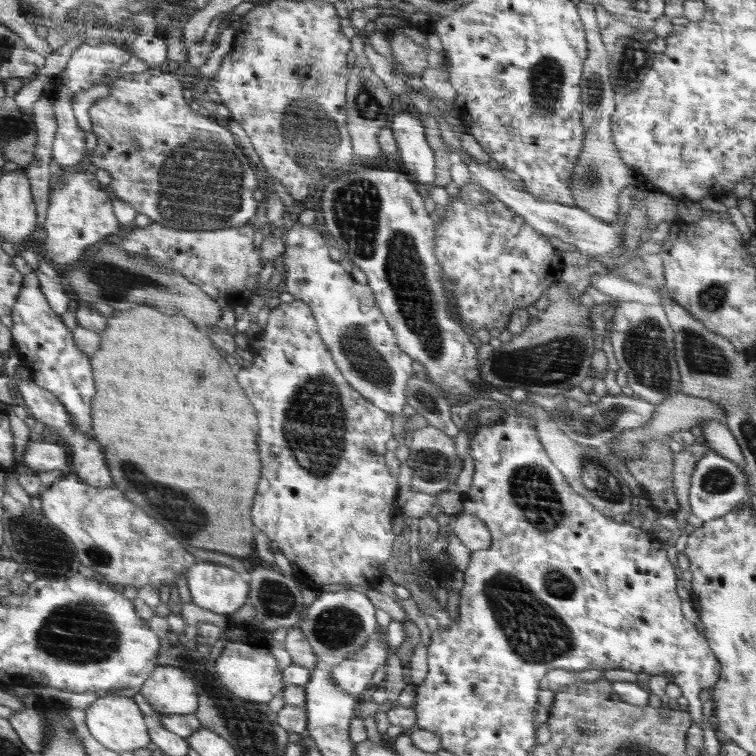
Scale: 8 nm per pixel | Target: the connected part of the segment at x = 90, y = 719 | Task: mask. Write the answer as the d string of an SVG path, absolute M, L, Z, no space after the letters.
M106 694L86 710L87 725L92 734L104 746L122 753L140 750L140 748L146 748L150 744L150 738L148 738L149 730L146 730L146 726L144 726L143 712L140 712L140 705L136 702L135 697Z

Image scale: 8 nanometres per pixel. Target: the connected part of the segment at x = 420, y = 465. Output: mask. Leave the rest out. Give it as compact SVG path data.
M434 426L414 430L411 435L410 456L407 460L410 470L412 470L410 490L425 494L437 494L448 489L452 480L458 479L464 466L463 460L460 460L456 452L455 440Z

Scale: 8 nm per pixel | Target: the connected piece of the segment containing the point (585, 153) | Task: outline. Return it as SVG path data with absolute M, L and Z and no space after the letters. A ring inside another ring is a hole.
M580 1L579 14L583 20L584 30L586 30L586 40L588 40L588 58L584 60L582 70L582 126L584 126L584 141L582 149L576 157L574 169L570 173L572 181L568 183L570 192L574 196L574 207L587 211L588 214L595 215L596 218L615 225L618 212L620 212L620 202L618 196L629 184L634 183L634 167L628 167L620 153L618 147L612 141L612 121L610 120L614 112L617 99L612 84L610 72L610 47L606 47L600 38L600 29L595 16L595 6Z

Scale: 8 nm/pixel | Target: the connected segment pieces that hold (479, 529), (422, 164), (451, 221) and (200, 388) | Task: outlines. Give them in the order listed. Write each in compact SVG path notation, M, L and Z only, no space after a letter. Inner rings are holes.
M462 513L456 517L454 534L462 544L471 551L486 550L492 542L492 537L486 523L474 514Z
M396 109L390 114L388 127L396 139L398 154L405 165L405 171L416 178L424 189L435 186L435 156L426 140L420 120L412 115L412 109Z
M470 182L466 186L460 186L461 191L458 194L452 195L449 206L446 209L445 217L438 222L437 225L437 239L436 239L436 258L439 259L439 264L443 266L444 273L452 283L452 297L456 299L456 311L458 317L468 325L472 330L480 328L499 328L500 330L508 329L509 322L512 322L512 314L516 314L516 308L527 308L530 304L541 309L542 302L544 302L544 294L548 294L548 290L552 290L552 286L556 286L556 282L560 282L561 274L564 274L564 257L562 252L556 249L556 242L552 242L546 234L541 234L540 231L529 224L522 215L516 214L515 211L508 209L506 205L496 195L488 192L484 187L476 182Z
M140 305L120 314L115 312L108 324L110 328L101 332L104 344L92 357L98 390L92 398L92 426L96 430L100 426L94 436L108 446L108 462L112 462L116 484L128 498L136 498L148 514L156 514L182 542L238 558L256 554L258 529L252 522L252 500L256 500L260 484L260 422L247 391L238 384L239 363L220 354L220 346L208 340L204 326L196 326L180 314L166 316Z

